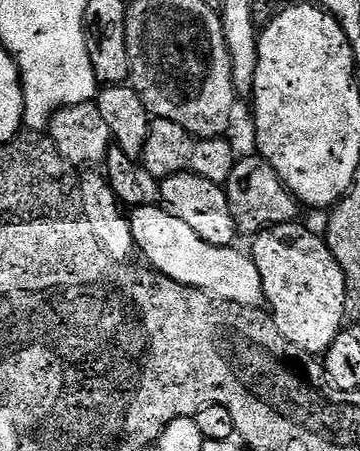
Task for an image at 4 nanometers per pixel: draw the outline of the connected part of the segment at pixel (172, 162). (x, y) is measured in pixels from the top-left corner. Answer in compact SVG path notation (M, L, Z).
M152 119L141 157L141 167L146 175L157 181L169 178L173 174L192 172L201 178L209 178L209 182L214 184L226 185L229 174L233 174L233 166L237 159L237 153L231 149L229 141L227 138L201 140L177 126L177 122Z

